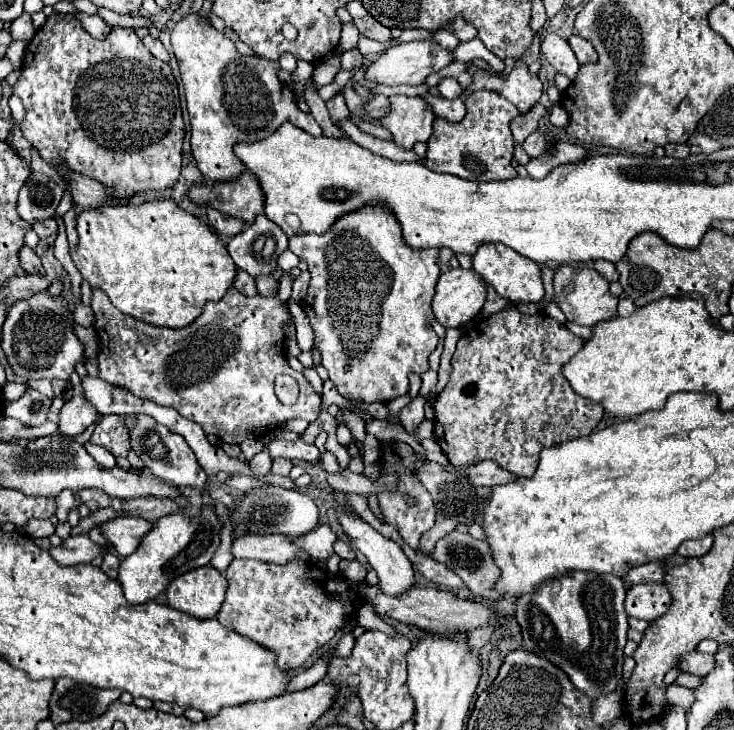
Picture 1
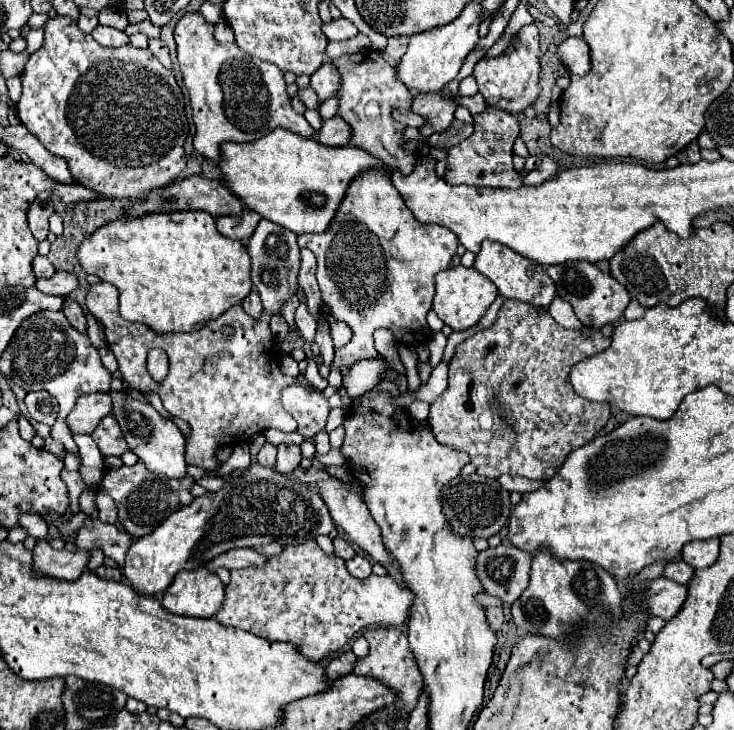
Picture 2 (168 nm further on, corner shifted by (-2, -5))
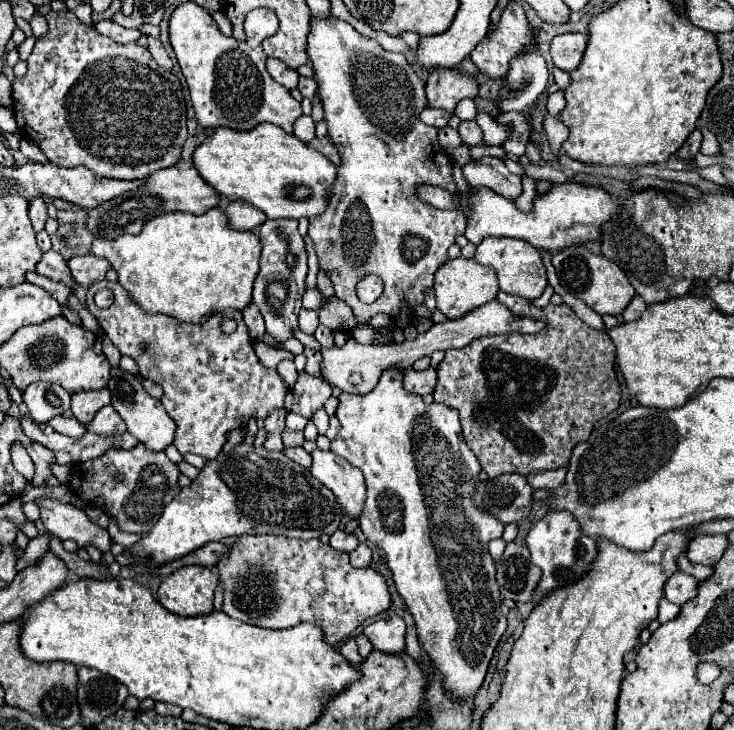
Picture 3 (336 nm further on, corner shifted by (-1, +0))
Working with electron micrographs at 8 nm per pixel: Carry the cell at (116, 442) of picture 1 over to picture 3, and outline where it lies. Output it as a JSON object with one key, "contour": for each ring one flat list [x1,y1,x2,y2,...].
{"contour":[[103,406,87,424,87,430,99,436,121,436,123,432,127,432,127,426,111,406]]}

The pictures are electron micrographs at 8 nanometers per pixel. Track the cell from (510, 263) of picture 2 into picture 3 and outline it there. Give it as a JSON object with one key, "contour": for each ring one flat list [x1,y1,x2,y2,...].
{"contour":[[489,236,477,246,473,260,483,264,483,266,493,268,497,272,499,288,507,294,535,300,547,288,547,274,545,274,545,264,541,260,541,254,527,242,521,242,515,238,493,238,493,236]]}

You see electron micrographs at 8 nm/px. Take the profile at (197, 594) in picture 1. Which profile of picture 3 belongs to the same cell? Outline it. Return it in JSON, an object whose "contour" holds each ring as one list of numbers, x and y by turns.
{"contour":[[185,566,179,568,177,572,169,574,169,578,165,578,157,590,157,598,159,602,173,614,179,616,201,616,201,614,209,614,213,610,213,592,219,584,219,576,205,566]]}

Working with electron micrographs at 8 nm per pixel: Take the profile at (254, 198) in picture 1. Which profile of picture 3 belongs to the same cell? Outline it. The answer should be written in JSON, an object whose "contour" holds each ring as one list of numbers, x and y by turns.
{"contour":[[189,166,189,168,165,168,153,172,137,190,121,194,105,204,99,204,97,208,89,210,89,228,93,236,97,238,117,238,121,234,137,234,143,224,159,214,181,210,181,212,191,212,191,214,203,214,215,206,219,206,221,196,217,190,207,184,199,172]]}

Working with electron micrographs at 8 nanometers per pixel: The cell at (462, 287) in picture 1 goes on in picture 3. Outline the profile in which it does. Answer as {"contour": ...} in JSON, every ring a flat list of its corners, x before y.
{"contour":[[463,256,445,262,439,272,435,274,435,284,433,284,433,292,437,298,437,308,449,318,461,318,465,314,469,314,471,310,479,308,481,304,487,304,491,300,495,300,499,286,497,286,497,276,491,268,477,264,475,260,467,260]]}

